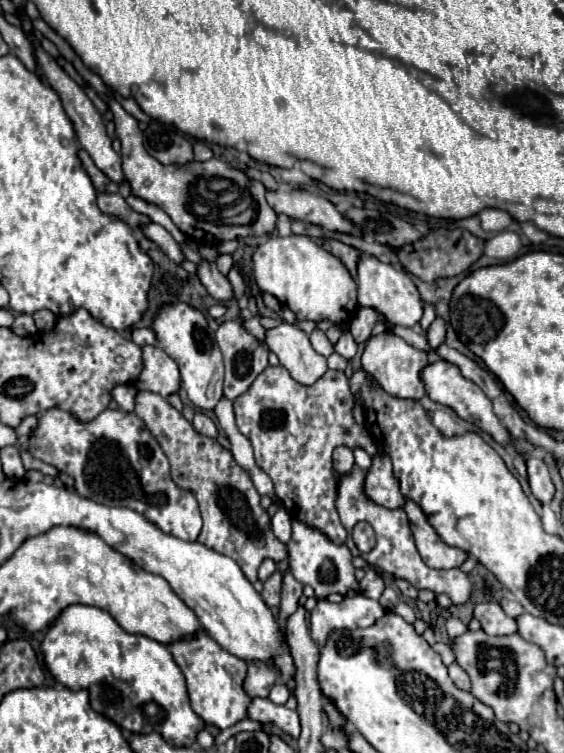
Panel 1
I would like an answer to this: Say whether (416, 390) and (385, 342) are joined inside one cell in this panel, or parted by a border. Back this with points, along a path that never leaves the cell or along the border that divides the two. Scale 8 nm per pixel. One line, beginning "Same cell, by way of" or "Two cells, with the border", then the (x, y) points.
Same cell, by way of (392, 369)

